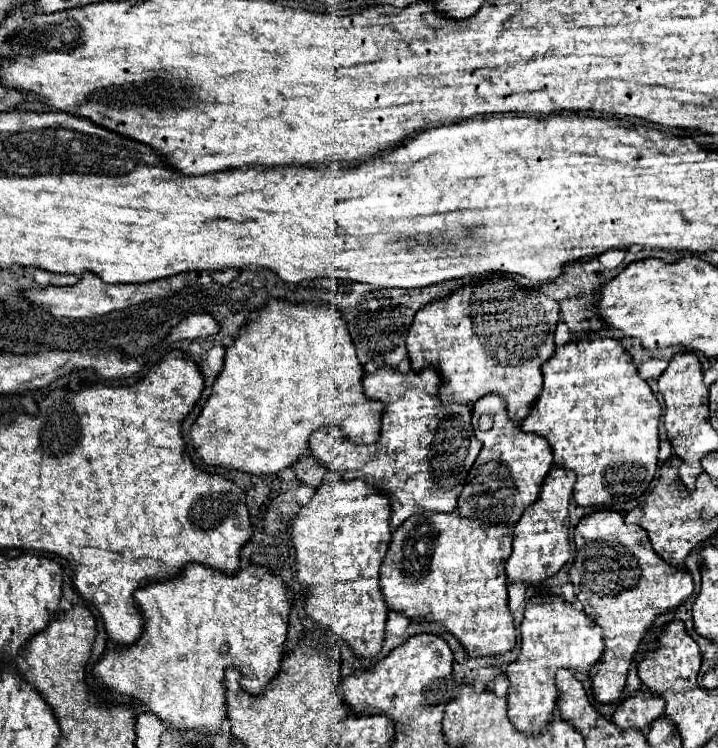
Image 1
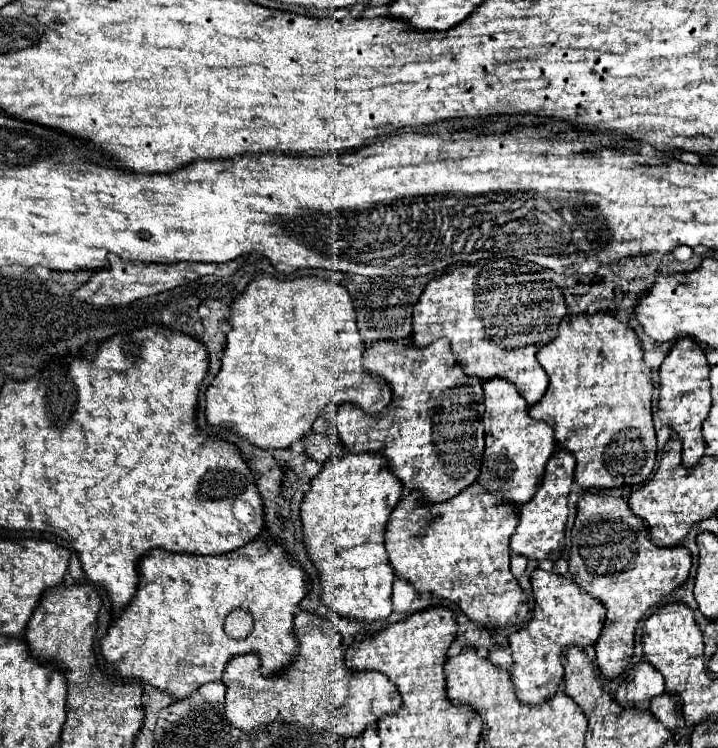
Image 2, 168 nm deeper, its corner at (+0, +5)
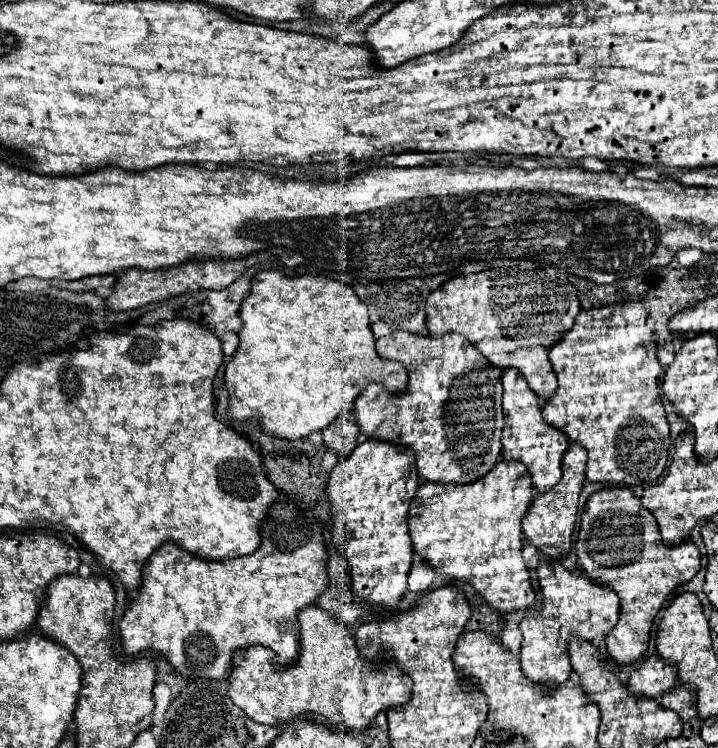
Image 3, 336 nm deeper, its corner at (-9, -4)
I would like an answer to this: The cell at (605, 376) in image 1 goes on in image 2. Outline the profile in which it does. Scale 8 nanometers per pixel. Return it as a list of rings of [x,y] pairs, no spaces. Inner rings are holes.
[[[611,311],[567,315],[557,337],[537,351],[537,359],[549,375],[549,387],[529,415],[551,425],[559,447],[575,455],[575,481],[585,489],[643,485],[657,453],[651,419],[653,381],[631,325],[617,321]]]

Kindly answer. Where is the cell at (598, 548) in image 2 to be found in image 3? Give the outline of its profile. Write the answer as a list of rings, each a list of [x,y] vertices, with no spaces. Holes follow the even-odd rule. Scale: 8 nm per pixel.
[[[624,486],[604,488],[588,498],[576,554],[580,570],[596,584],[614,590],[620,598],[620,622],[606,636],[608,654],[618,666],[630,666],[646,652],[652,622],[664,600],[700,570],[698,548],[690,540],[682,542],[682,546],[664,546],[654,516]]]

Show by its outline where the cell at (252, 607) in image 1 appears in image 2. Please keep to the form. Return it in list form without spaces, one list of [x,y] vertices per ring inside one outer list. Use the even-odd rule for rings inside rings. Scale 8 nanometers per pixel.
[[[261,537],[227,555],[187,555],[165,549],[151,549],[139,561],[137,593],[125,611],[113,621],[101,641],[103,657],[119,667],[127,679],[151,683],[167,691],[175,699],[189,697],[195,689],[209,681],[221,681],[227,661],[235,655],[255,653],[261,659],[261,673],[273,675],[293,663],[297,657],[293,617],[299,611],[301,599],[311,591],[311,579],[301,565],[291,563],[285,545],[277,541],[263,541]],[[247,609],[253,615],[255,627],[245,639],[231,639],[223,631],[223,621],[229,611]]]

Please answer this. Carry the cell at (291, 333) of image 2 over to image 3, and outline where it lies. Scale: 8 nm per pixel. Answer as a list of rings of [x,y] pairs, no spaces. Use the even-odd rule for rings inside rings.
[[[304,274],[298,278],[286,278],[286,276],[270,276],[264,280],[256,280],[252,282],[252,292],[250,296],[242,302],[238,316],[242,318],[242,330],[238,332],[240,336],[240,346],[234,354],[234,358],[228,362],[226,366],[226,374],[224,374],[224,382],[230,394],[230,418],[232,420],[256,420],[262,428],[264,434],[274,436],[274,438],[286,438],[286,440],[300,440],[300,438],[308,438],[312,432],[320,432],[324,430],[330,422],[334,422],[340,414],[350,412],[354,400],[358,398],[358,394],[362,392],[364,386],[372,384],[372,382],[380,382],[388,394],[402,394],[408,386],[408,374],[404,370],[404,366],[400,362],[384,362],[378,358],[376,348],[374,348],[374,336],[370,330],[370,322],[368,322],[368,310],[366,306],[358,300],[356,292],[336,280],[324,278],[324,276],[312,276],[312,274]]]

